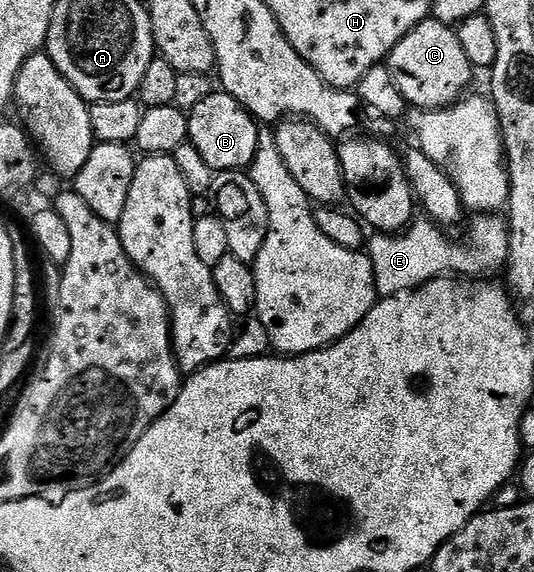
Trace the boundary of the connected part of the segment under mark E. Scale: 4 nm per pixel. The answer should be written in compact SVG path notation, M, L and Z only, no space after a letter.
M473 95L465 96L463 99L456 102L451 109L433 109L431 111L424 111L419 114L420 118L416 121L416 137L418 140L419 148L423 149L425 155L434 162L440 169L443 169L444 174L456 184L456 190L460 192L461 199L464 200L465 210L472 211L477 209L478 212L484 213L481 217L476 217L472 221L472 226L468 229L468 245L463 245L460 241L451 241L447 237L445 230L441 226L437 225L435 221L429 221L427 219L413 220L412 224L402 233L376 233L369 236L366 241L366 252L370 263L374 267L374 279L376 280L376 292L380 297L389 297L390 295L398 295L400 291L410 291L411 289L417 289L420 285L425 285L428 281L433 281L439 277L451 277L453 275L461 279L480 279L485 275L492 275L496 269L496 265L503 266L508 260L508 223L503 216L495 217L492 212L495 209L503 210L508 204L508 167L506 164L506 150L504 148L504 135L500 131L500 116L496 113L496 107L492 104L491 100L487 96L484 97L472 97Z

